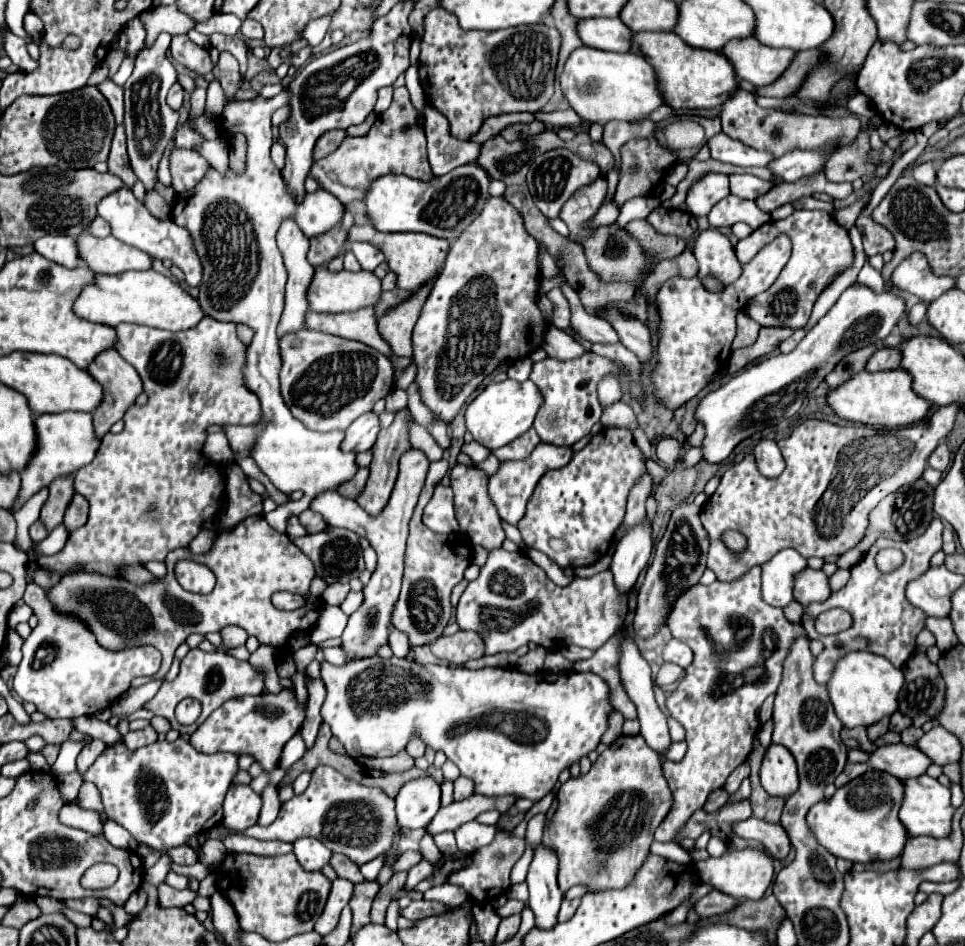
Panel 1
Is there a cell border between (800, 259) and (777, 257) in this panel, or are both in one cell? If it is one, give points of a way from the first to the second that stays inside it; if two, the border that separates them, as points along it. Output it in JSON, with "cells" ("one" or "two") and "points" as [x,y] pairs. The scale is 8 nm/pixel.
{"cells":"two","points":[[751,263],[753,258],[767,244],[775,240],[778,235],[788,236],[792,244],[792,254],[773,285]]}

